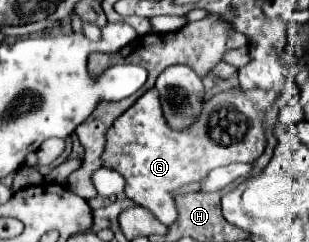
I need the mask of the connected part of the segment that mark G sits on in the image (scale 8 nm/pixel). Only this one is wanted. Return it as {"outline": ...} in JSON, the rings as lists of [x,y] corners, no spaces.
{"outline":[[[155,89],[143,93],[109,129],[103,153],[105,167],[127,179],[125,195],[147,207],[163,225],[177,219],[175,191],[183,185],[205,179],[205,175],[229,163],[253,163],[265,149],[265,115],[279,97],[277,89],[231,89],[205,101],[199,121],[187,131],[173,131],[165,125],[159,95]]]}

